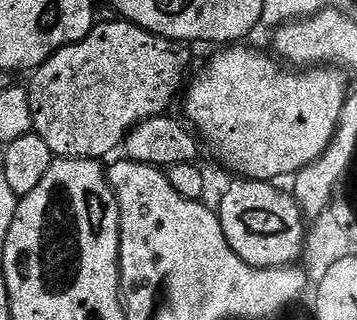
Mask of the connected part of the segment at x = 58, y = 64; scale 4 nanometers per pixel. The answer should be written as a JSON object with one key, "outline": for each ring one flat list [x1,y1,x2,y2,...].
{"outline":[[126,21,114,22,96,22,82,41,61,48,35,68,30,76,29,105,33,109,33,131,45,141,45,145,49,145,52,156,106,160,106,155,122,148,127,134,141,121,168,114,184,90,188,78,187,63,179,52,182,50,172,40]]}

